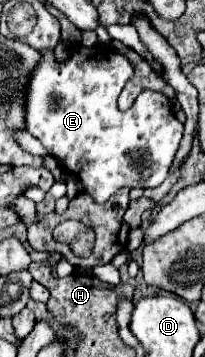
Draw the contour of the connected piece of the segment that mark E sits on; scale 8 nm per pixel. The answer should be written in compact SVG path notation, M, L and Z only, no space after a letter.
M78 48L64 64L54 60L52 50L42 50L42 62L30 76L26 96L26 128L36 136L44 148L48 148L62 168L68 168L86 186L86 192L98 202L106 202L120 188L156 188L166 176L174 160L182 138L182 122L174 120L170 100L162 93L144 90L130 107L122 112L116 100L132 74L124 74L124 56L118 54L118 62L98 60L96 48Z

